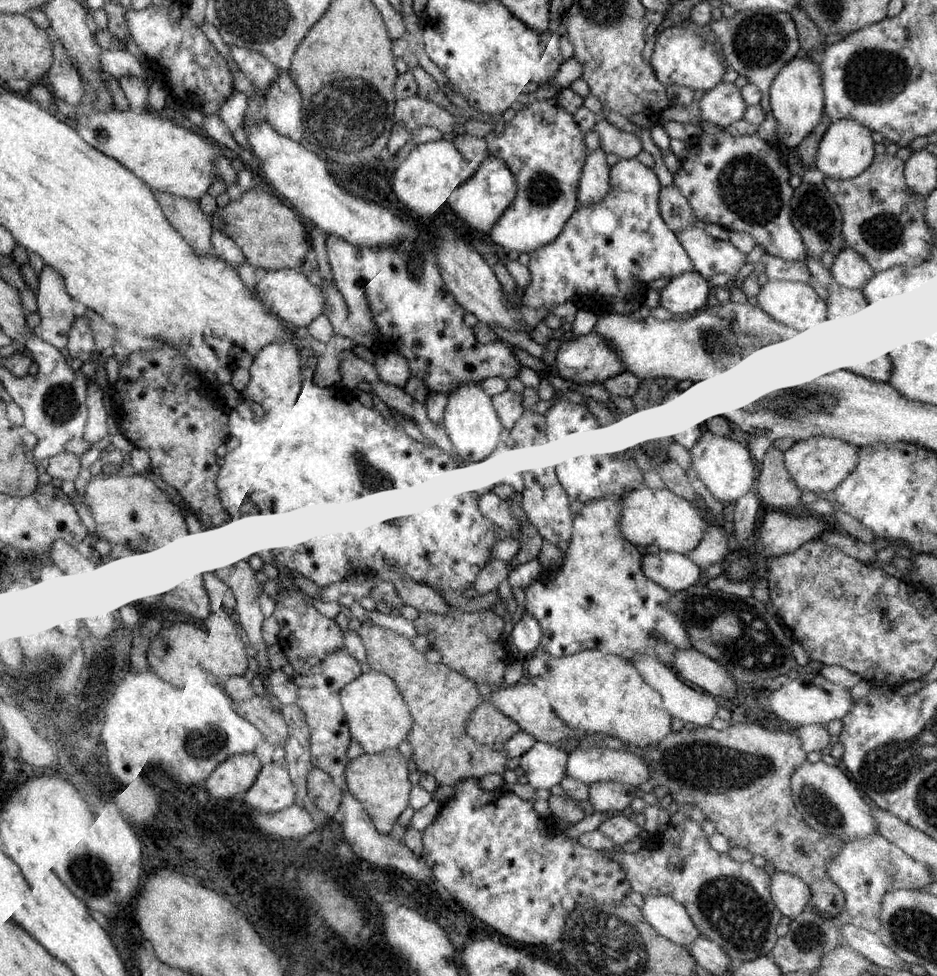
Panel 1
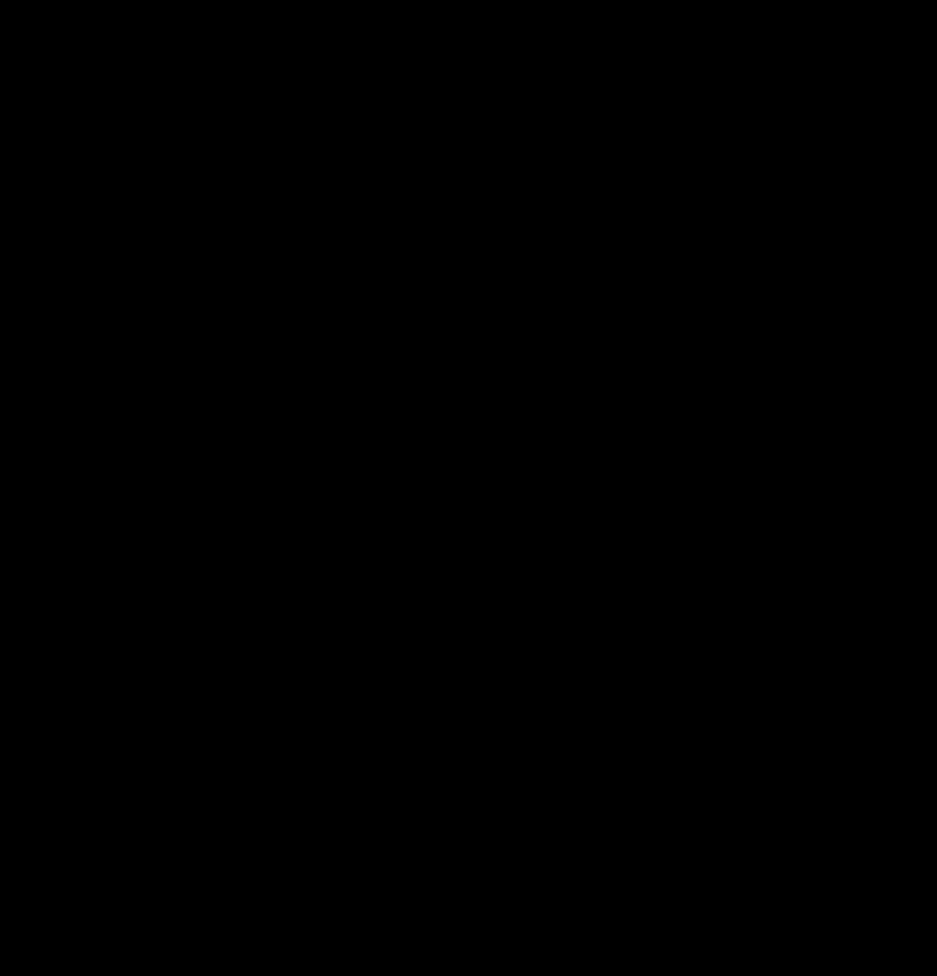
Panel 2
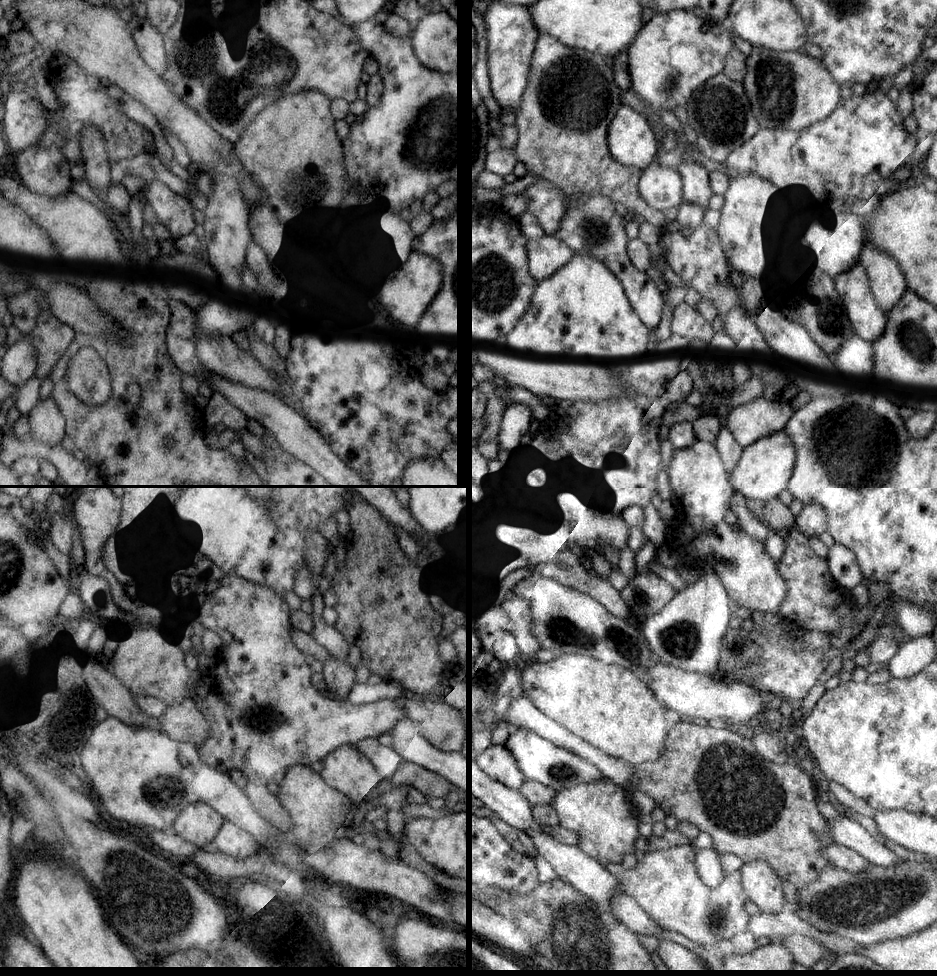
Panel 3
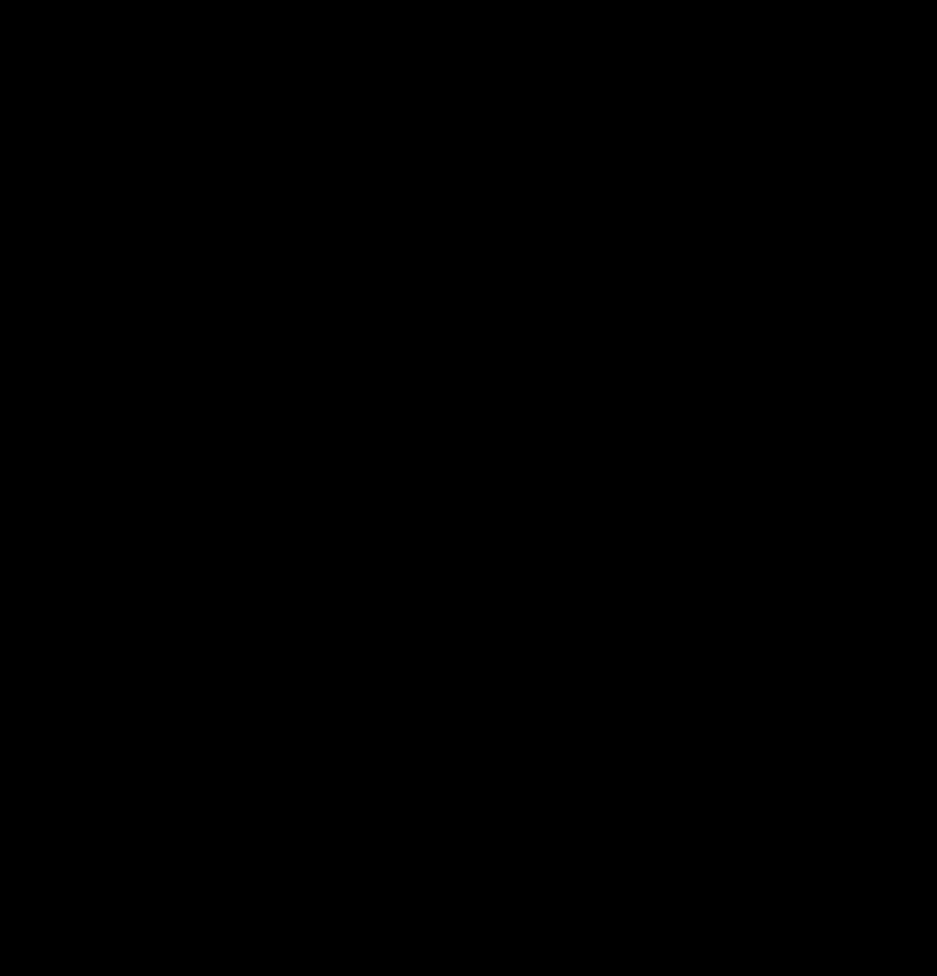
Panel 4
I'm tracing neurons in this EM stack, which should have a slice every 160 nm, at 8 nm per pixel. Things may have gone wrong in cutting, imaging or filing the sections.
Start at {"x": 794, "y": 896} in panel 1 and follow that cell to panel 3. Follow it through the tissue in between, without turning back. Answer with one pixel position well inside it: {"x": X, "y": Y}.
{"x": 763, "y": 886}

